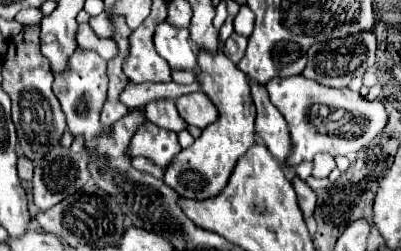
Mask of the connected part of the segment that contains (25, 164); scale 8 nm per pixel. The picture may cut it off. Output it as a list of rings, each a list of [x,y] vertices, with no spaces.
[[[19,153],[19,159],[17,159],[17,168],[18,175],[20,179],[31,179],[34,173],[34,166],[32,162],[23,155],[23,153]]]

